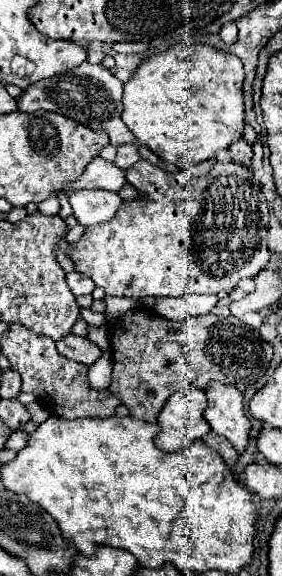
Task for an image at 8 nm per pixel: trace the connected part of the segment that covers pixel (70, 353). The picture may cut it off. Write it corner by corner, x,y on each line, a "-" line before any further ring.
69,334
55,344
61,355
81,364
87,364
87,366
91,366
101,356
101,350
95,344
91,344
87,338
81,338
81,336

